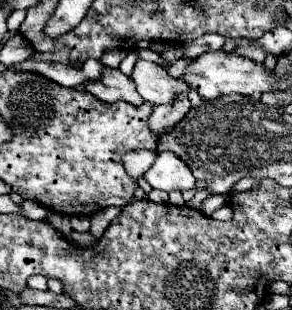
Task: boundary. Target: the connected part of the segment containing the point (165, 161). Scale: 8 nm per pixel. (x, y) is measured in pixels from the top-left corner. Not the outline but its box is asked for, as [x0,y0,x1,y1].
[144,152,196,192]

